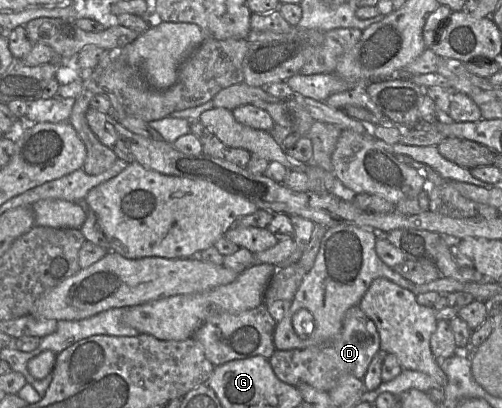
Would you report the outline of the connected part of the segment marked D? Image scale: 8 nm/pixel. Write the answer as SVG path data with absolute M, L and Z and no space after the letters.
M357 305L345 313L341 331L331 341L306 349L276 349L268 360L282 382L292 386L306 383L329 392L343 375L351 374L363 380L371 360L380 349L380 337L374 322Z

